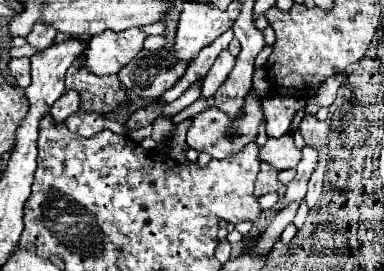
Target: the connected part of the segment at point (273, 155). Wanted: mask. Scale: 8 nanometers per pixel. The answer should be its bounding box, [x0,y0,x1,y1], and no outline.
[259,136,301,168]

